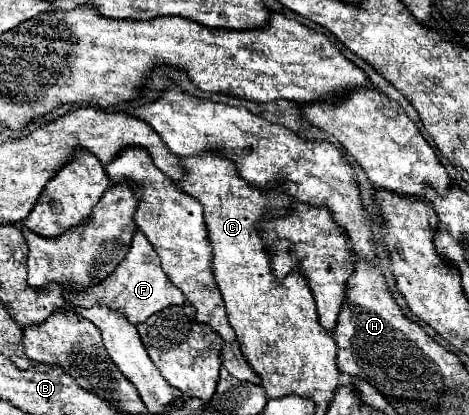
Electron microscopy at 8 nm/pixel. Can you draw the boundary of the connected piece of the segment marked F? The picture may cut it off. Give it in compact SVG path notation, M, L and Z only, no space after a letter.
M136 232L132 238L132 246L128 256L118 264L118 268L108 276L108 280L92 286L90 290L82 290L80 294L66 292L66 310L74 308L90 308L90 306L108 306L114 312L120 312L126 316L126 320L134 326L142 324L148 320L152 314L174 306L174 304L184 304L182 292L168 280L160 266L158 254L152 250L152 244L144 238L144 234Z

